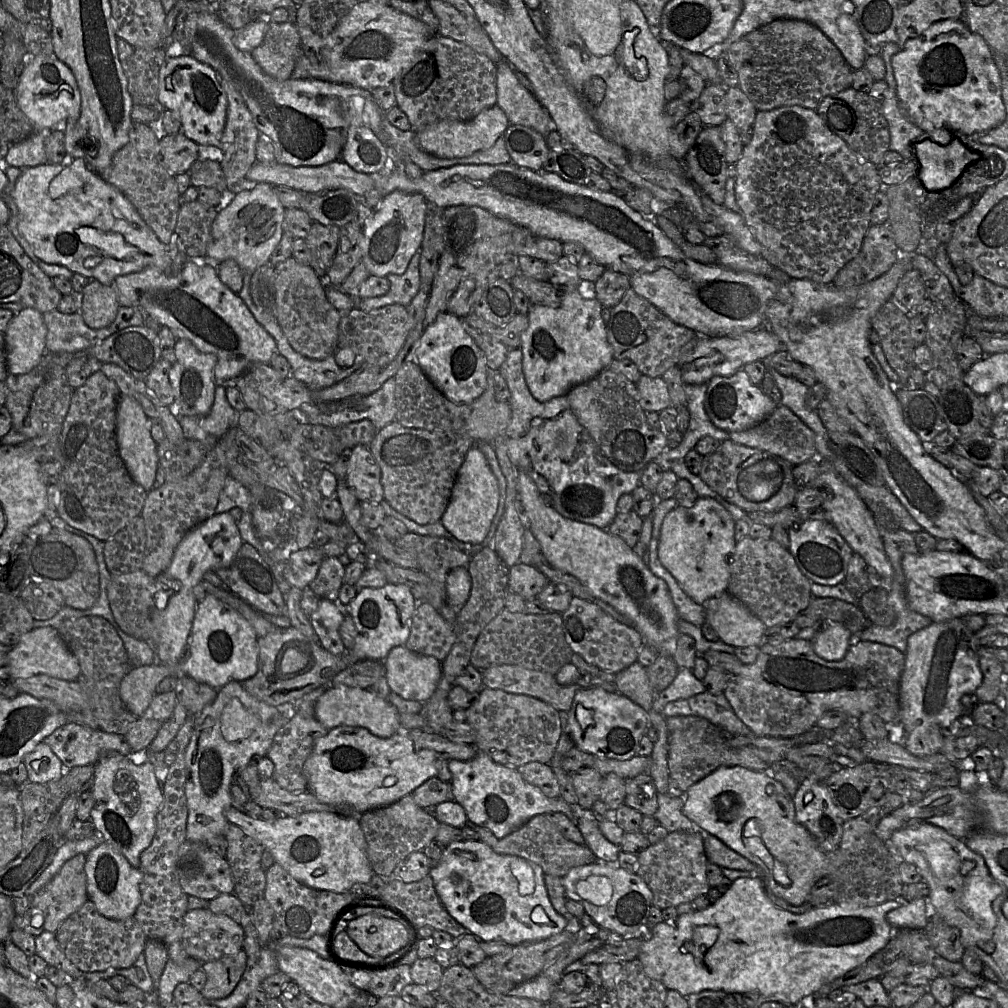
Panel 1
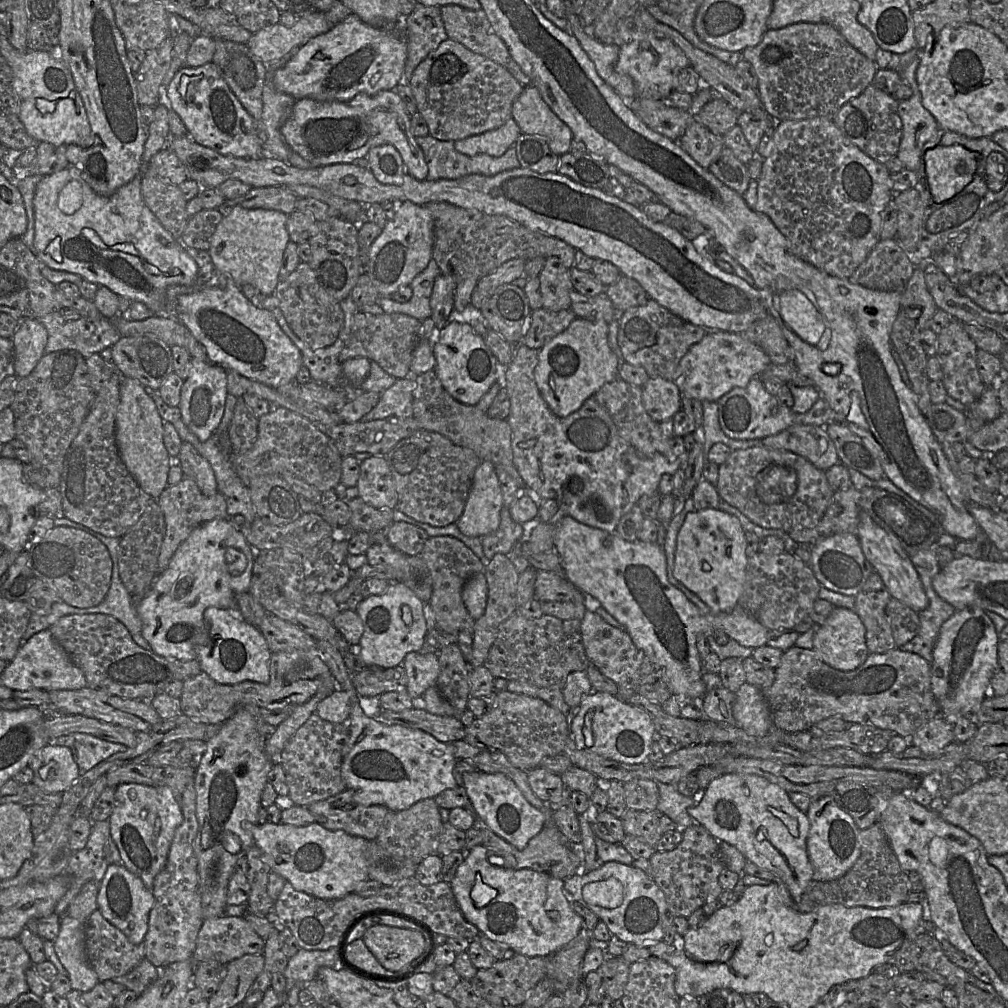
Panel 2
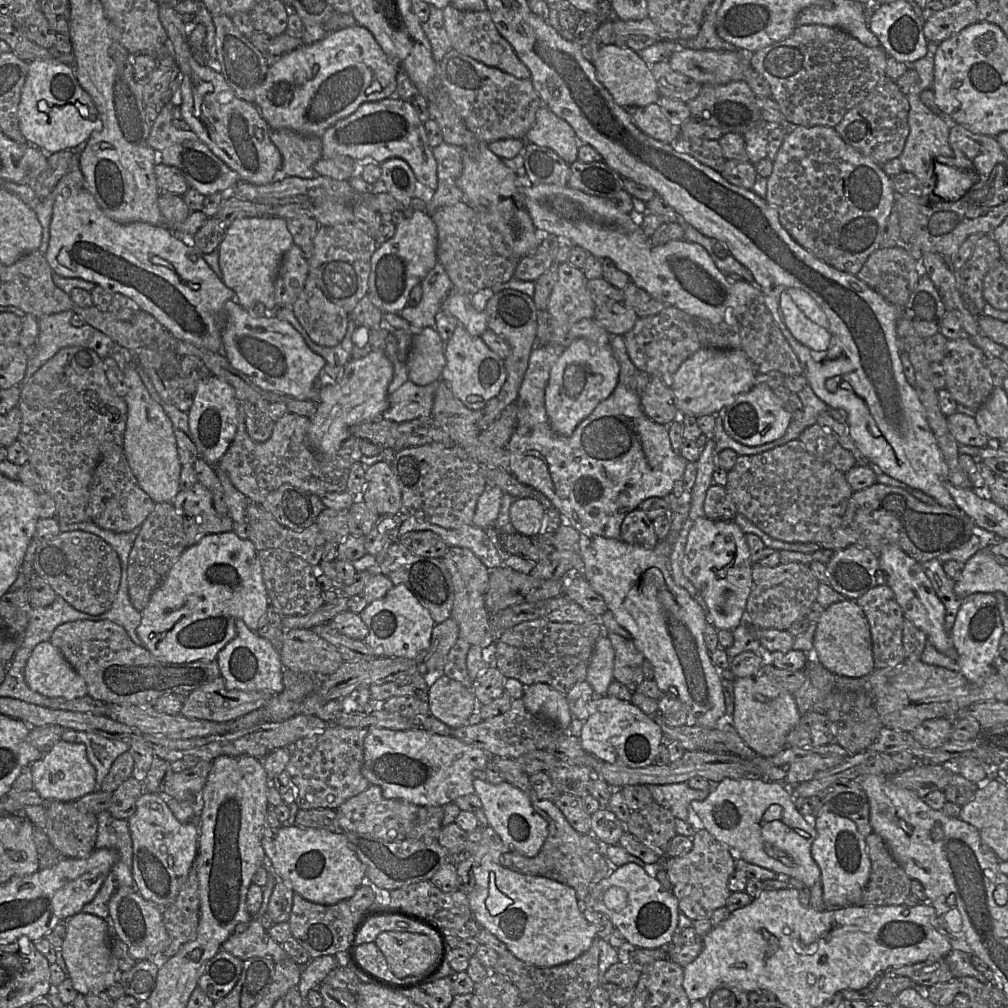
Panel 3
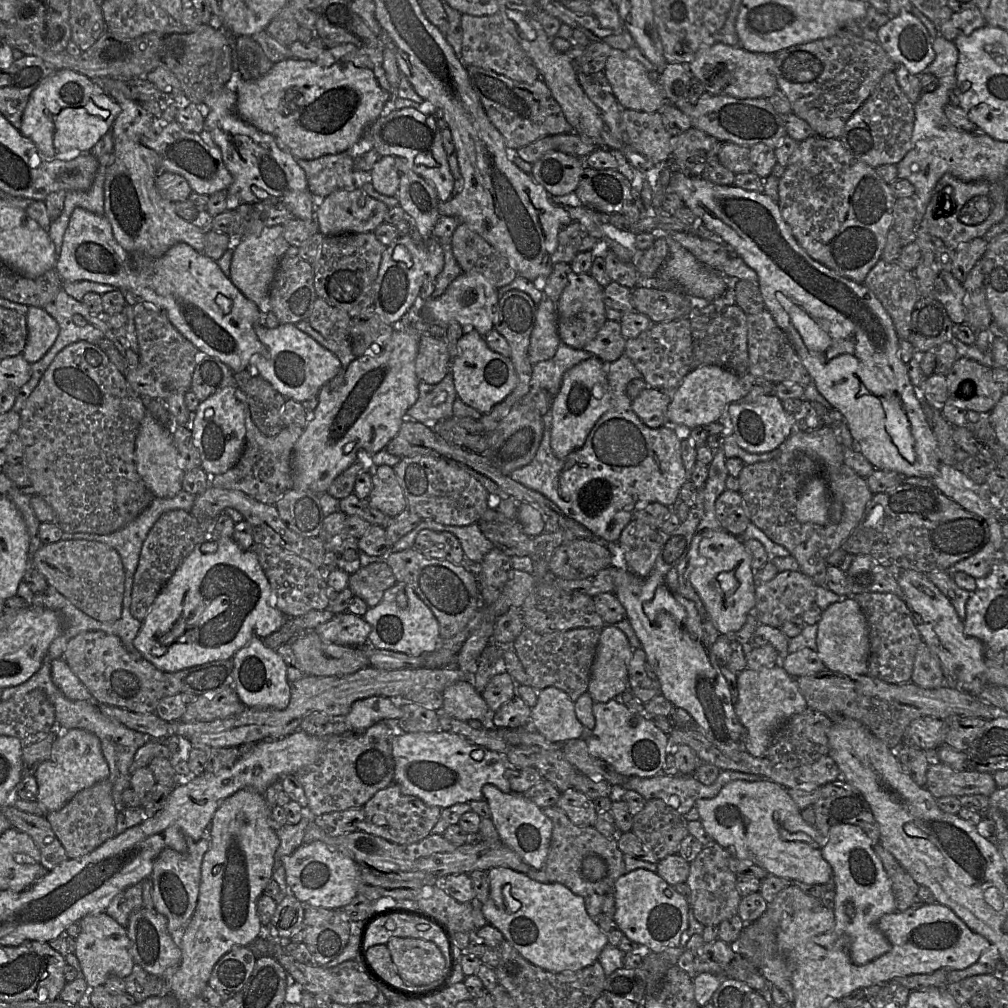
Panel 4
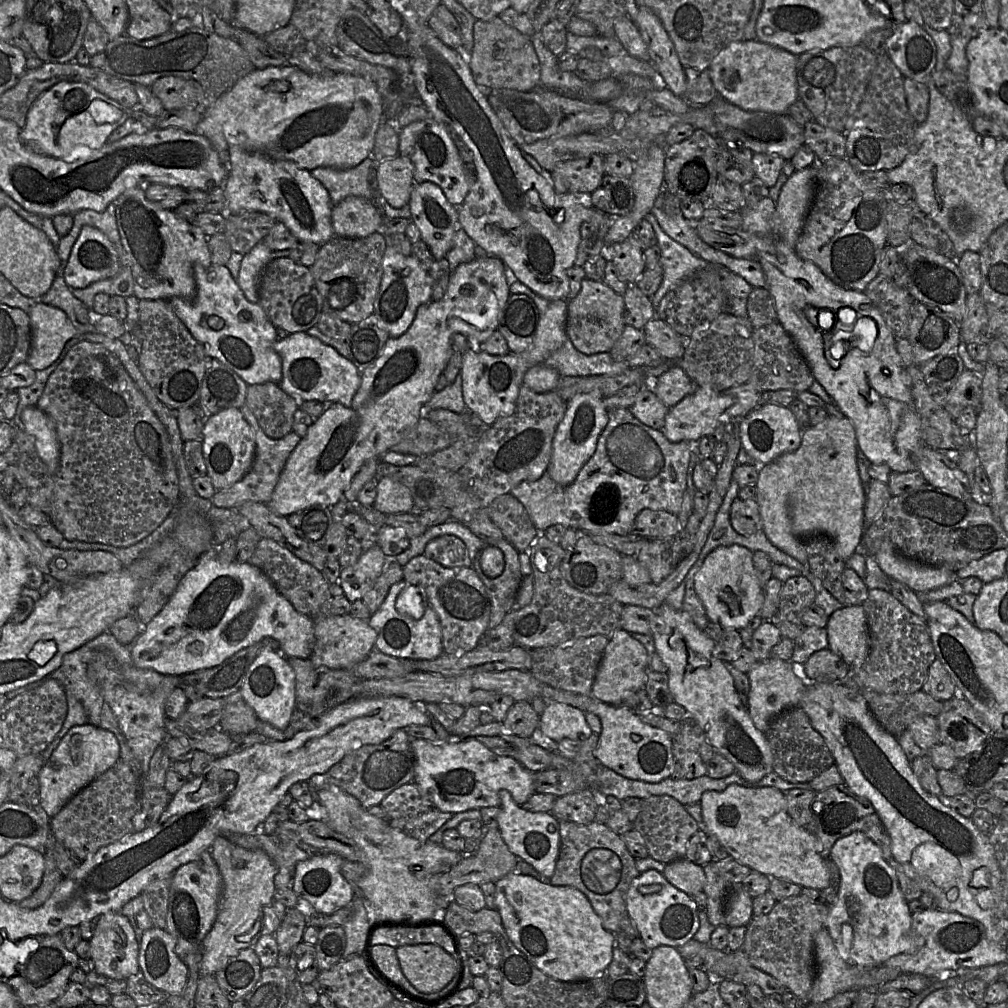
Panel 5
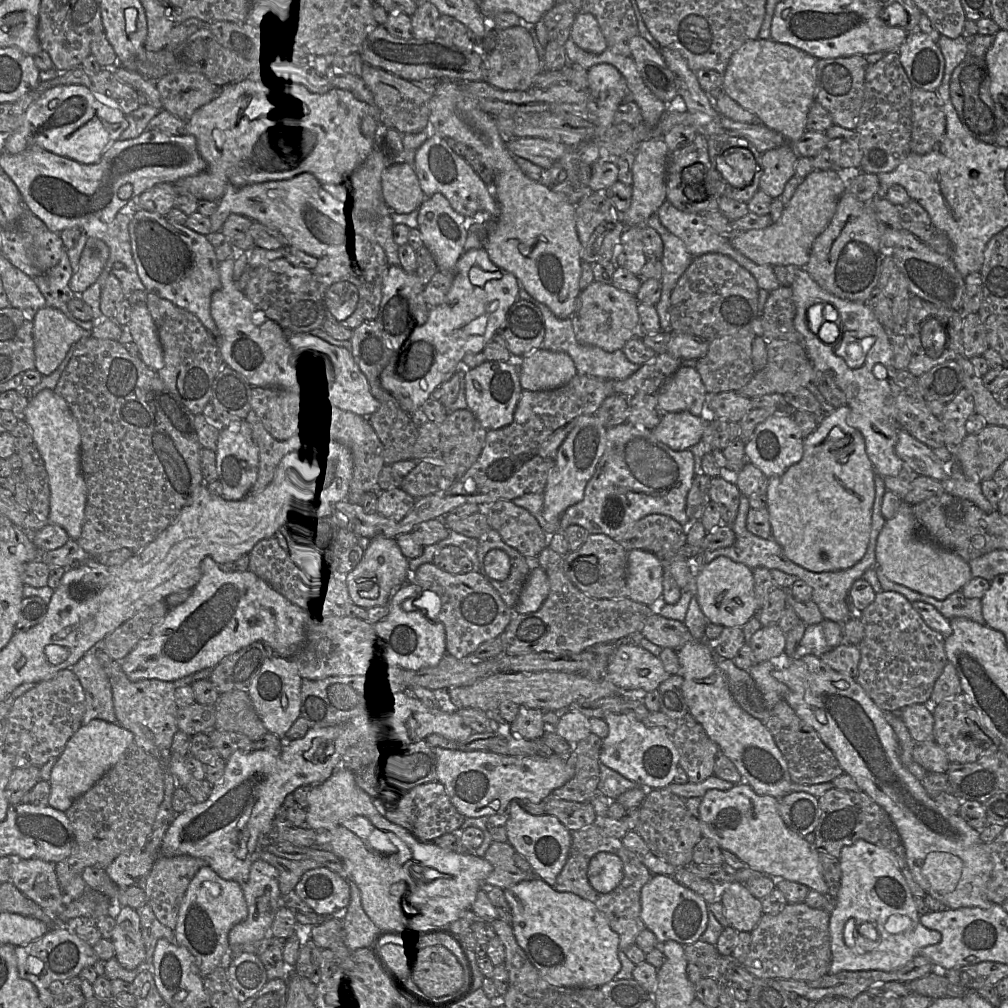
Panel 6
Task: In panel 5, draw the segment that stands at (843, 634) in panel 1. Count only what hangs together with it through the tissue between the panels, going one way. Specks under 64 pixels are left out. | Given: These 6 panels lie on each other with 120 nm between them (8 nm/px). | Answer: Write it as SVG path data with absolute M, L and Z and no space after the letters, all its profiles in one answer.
M843 605L828 618L828 648L851 668L860 668L870 651L868 624L862 605Z

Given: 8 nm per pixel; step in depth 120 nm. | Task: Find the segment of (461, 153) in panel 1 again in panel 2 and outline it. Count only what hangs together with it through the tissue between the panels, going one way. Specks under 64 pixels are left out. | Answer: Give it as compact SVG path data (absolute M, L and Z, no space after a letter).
M510 118L495 130L455 141L454 148L467 156L485 154L499 157L513 147L521 133L515 120Z

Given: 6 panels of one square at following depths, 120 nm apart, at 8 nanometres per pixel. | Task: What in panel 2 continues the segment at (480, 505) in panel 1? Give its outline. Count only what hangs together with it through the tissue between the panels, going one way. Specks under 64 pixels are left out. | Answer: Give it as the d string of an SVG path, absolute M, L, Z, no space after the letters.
M481 460L463 514L455 523L466 536L484 537L500 525L503 494L492 462Z

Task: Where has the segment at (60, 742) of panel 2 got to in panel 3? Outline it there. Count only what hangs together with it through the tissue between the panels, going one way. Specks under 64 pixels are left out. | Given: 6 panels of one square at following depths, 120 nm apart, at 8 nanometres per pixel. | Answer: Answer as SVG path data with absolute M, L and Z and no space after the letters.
M65 729L60 739L85 745L87 758L96 769L98 790L114 761L129 751L127 741L112 740L91 732Z

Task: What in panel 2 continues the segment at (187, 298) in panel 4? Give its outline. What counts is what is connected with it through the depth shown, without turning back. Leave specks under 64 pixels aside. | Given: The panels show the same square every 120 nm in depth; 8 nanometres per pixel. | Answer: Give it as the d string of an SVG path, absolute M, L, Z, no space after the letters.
M69 166L59 172L43 176L38 182L33 198L37 257L55 270L78 274L83 279L106 286L120 297L132 302L143 302L155 314L172 314L171 306L177 295L197 288L198 266L159 222L146 205L138 175L120 187L111 196L97 194L82 177L81 172Z

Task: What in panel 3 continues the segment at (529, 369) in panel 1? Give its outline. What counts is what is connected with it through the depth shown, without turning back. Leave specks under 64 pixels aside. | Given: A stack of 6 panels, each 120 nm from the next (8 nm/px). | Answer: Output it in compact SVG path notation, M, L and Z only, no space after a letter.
M585 338L572 341L551 367L545 389L546 413L552 429L563 437L572 435L577 425L613 392L618 375L619 364L610 344L597 345Z

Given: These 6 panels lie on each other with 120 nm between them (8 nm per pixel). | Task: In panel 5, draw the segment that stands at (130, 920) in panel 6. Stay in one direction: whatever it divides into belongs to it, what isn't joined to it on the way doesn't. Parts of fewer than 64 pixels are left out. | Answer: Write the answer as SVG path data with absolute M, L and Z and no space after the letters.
M107 912L96 920L93 936L89 939L89 960L93 970L112 979L127 979L140 971L139 943L129 919L119 912Z

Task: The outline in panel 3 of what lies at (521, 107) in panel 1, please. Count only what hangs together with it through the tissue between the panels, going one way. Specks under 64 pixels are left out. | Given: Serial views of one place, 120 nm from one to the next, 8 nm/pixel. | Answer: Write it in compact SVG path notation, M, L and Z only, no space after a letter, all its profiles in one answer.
M544 104L537 110L535 123L524 139L552 149L569 165L578 160L580 142L573 128Z

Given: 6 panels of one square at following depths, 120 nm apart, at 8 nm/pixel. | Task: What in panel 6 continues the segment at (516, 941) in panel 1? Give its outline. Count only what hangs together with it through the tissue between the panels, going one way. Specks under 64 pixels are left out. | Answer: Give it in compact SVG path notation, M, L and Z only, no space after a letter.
M539 877L504 889L512 911L511 926L519 946L552 985L600 988L621 969L619 936L596 906L573 893L559 892Z

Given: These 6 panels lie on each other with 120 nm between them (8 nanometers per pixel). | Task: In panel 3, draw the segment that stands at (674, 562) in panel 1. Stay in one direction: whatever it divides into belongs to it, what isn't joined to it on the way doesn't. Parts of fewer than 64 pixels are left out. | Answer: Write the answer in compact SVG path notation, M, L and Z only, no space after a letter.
M696 519L688 533L682 570L706 602L714 627L732 631L746 620L752 563L745 533L735 521Z

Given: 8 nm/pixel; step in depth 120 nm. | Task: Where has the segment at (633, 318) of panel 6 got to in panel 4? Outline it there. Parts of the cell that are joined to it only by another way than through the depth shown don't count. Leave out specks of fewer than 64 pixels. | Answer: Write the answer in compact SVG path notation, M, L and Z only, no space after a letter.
M570 272L568 283L556 302L556 313L561 342L575 349L583 349L607 321L603 287L590 274Z

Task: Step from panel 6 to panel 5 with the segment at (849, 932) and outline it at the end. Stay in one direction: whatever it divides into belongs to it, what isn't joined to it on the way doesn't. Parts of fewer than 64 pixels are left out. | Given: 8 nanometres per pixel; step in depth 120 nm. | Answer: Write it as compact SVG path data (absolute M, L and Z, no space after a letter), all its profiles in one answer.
M860 831L841 837L831 848L829 859L839 869L840 887L835 904L830 905L826 929L843 961L876 967L892 956L917 952L924 946L925 939L912 930L912 913L895 872L871 839Z

